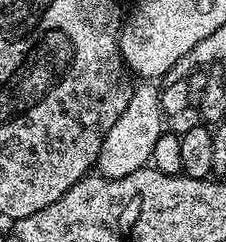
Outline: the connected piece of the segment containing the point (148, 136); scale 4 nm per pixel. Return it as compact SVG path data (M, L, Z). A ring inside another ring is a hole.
M153 82L138 83L122 115L115 120L114 127L104 137L95 167L98 175L109 179L123 179L124 176L144 169L152 161L155 143L164 132L165 115L161 110L158 85Z

